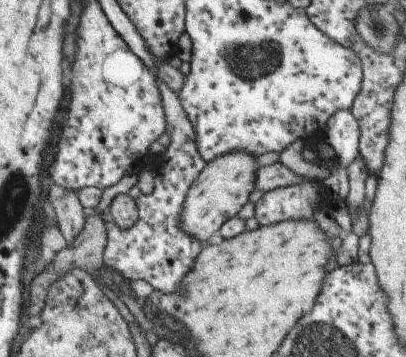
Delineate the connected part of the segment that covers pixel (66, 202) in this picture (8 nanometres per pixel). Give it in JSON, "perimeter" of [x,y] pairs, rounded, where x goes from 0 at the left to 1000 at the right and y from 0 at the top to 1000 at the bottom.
{"perimeter":[[[128,518],[128,574],[143,616],[143,641],[153,650],[167,695],[182,689],[182,678],[207,641],[212,591],[197,571],[190,541]]]}

